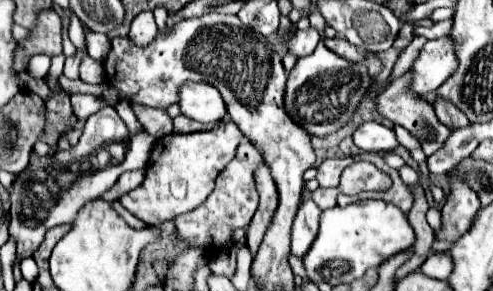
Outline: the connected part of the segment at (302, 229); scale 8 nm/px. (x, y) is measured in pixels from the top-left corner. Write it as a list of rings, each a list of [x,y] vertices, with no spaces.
[[[307,197],[295,215],[295,223],[291,229],[291,255],[303,259],[307,255],[311,243],[315,241],[315,235],[319,231],[319,219],[321,209],[313,203],[311,197]]]

